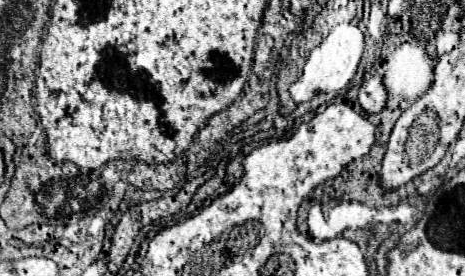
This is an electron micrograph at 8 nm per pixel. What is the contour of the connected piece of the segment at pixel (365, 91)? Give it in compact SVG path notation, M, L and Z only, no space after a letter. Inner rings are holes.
M369 77L363 81L359 89L359 103L367 113L379 113L385 107L387 89L383 85L383 77Z

